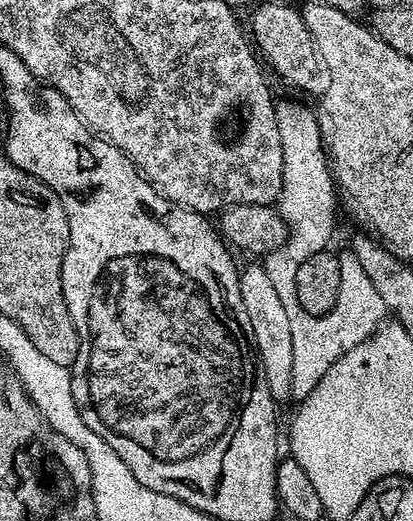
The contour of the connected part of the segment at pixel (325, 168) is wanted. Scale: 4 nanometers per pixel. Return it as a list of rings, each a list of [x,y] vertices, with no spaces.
[[[280,102],[275,103],[276,123],[278,124],[278,140],[282,140],[282,188],[278,199],[278,209],[282,220],[288,225],[288,239],[274,252],[270,252],[263,259],[262,265],[266,276],[278,288],[278,296],[286,307],[286,316],[290,316],[290,337],[294,340],[294,370],[292,372],[292,398],[302,400],[326,376],[326,372],[346,353],[350,348],[362,344],[372,337],[380,329],[386,318],[384,301],[378,296],[378,288],[366,276],[366,271],[358,260],[349,257],[346,264],[340,267],[340,279],[338,280],[338,300],[334,308],[328,314],[308,314],[298,304],[296,295],[296,277],[298,268],[302,268],[302,260],[306,260],[311,254],[323,250],[329,245],[332,233],[336,230],[336,198],[338,199],[338,187],[334,181],[332,167],[326,157],[324,138],[320,134],[320,120],[315,109],[312,110],[304,102]]]

